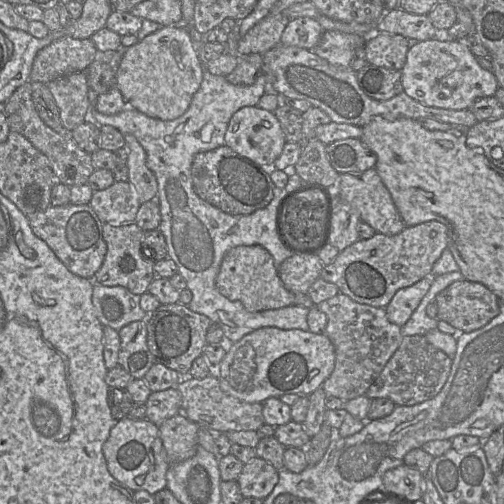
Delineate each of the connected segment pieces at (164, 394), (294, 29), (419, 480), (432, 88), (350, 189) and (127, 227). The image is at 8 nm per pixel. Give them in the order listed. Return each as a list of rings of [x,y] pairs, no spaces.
[[[169,388],[163,391],[152,391],[146,405],[146,419],[155,423],[158,427],[165,420],[182,413],[182,398],[177,388]]]
[[[300,17],[288,22],[281,36],[281,45],[295,46],[308,50],[318,44],[323,30],[314,18]]]
[[[402,464],[385,472],[382,478],[382,487],[416,501],[422,500],[424,481],[425,478],[421,472]]]
[[[441,35],[408,49],[401,83],[403,92],[421,104],[450,110],[470,109],[477,99],[493,96],[499,87],[495,75],[479,65],[463,42],[445,40]]]
[[[374,168],[360,174],[341,174],[336,191],[337,199],[350,204],[360,215],[361,221],[368,223],[377,233],[396,235],[406,225],[397,211],[392,197]]]
[[[108,222],[103,224],[103,238],[107,245],[107,252],[101,267],[96,271],[93,281],[103,286],[122,286],[134,294],[142,295],[148,291],[148,287],[156,277],[154,272],[153,252],[143,248],[143,233],[135,222],[122,223],[113,226]]]

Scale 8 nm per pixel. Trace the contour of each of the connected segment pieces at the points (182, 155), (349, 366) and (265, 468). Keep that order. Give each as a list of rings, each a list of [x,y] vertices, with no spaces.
[[[202,60],[203,80],[198,91],[193,95],[188,110],[174,120],[161,120],[149,117],[134,107],[127,105],[115,115],[105,115],[98,112],[91,105],[92,113],[96,120],[102,125],[110,125],[117,128],[123,135],[135,136],[142,145],[147,156],[147,167],[154,173],[158,183],[157,199],[160,206],[161,222],[160,232],[164,235],[167,243],[168,257],[178,267],[179,273],[186,281],[187,288],[192,293],[192,300],[188,308],[194,312],[204,314],[212,322],[219,324],[224,332],[224,341],[235,343],[244,335],[263,327],[276,327],[283,330],[299,329],[309,331],[307,316],[309,309],[304,306],[287,306],[278,309],[249,312],[240,301],[231,301],[223,296],[217,289],[215,281],[220,269],[222,259],[226,252],[240,245],[260,245],[264,247],[273,257],[277,271],[278,266],[287,258],[294,255],[283,243],[277,226],[277,213],[281,202],[290,196],[290,192],[279,189],[275,190],[272,201],[263,209],[257,210],[249,215],[230,215],[219,208],[201,199],[194,190],[192,183],[191,166],[194,156],[199,152],[206,152],[225,145],[225,133],[232,115],[240,108],[246,106],[257,106],[261,96],[265,93],[267,77],[260,76],[250,86],[234,85],[227,81],[224,76],[215,76],[207,69],[207,63]]]
[[[340,292],[316,306],[327,315],[324,333],[332,342],[336,354],[335,368],[322,384],[322,389],[327,396],[344,402],[365,395],[399,348],[403,339],[401,327],[388,320],[385,308],[355,302]]]
[[[255,457],[244,464],[237,479],[244,498],[264,500],[279,481],[279,471],[268,461]]]

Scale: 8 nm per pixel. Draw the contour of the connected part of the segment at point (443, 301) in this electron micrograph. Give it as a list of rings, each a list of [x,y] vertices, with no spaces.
[[[466,279],[453,282],[435,298],[437,319],[470,333],[487,325],[500,312],[502,302],[486,286]]]

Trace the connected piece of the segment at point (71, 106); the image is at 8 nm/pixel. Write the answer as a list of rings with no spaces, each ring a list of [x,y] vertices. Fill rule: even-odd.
[[[74,72],[46,84],[59,109],[63,127],[71,132],[85,121],[89,108],[85,72]]]

